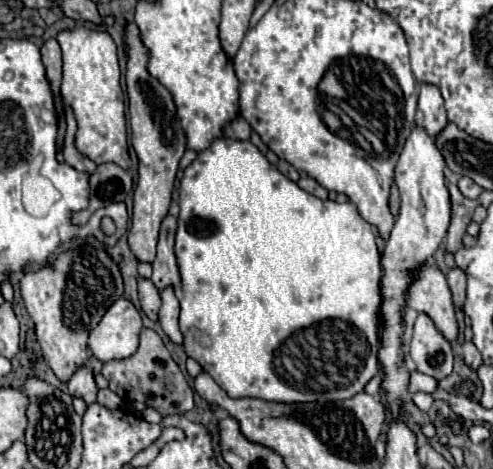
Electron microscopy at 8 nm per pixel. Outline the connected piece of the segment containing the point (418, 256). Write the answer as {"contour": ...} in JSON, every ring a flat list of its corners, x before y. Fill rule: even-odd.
{"contour":[[414,126,412,134,408,136,404,144,400,160,396,164,394,182,400,190,402,206,400,206,400,216,396,218,396,224,392,228,390,240,386,242,384,256,382,256,384,330,380,334,382,346,380,346,378,358,384,370,382,388,386,392,386,400,390,402,400,402,406,396,406,384,408,384,408,372,402,368,402,334,404,334,402,316,404,316,404,292,408,284,412,282,410,268,416,268,422,262,430,260,430,256,442,244,448,224,450,224,450,194,446,188,444,168,446,168,446,162,440,150,434,146,434,138,428,136,426,130,422,130,422,126]]}

